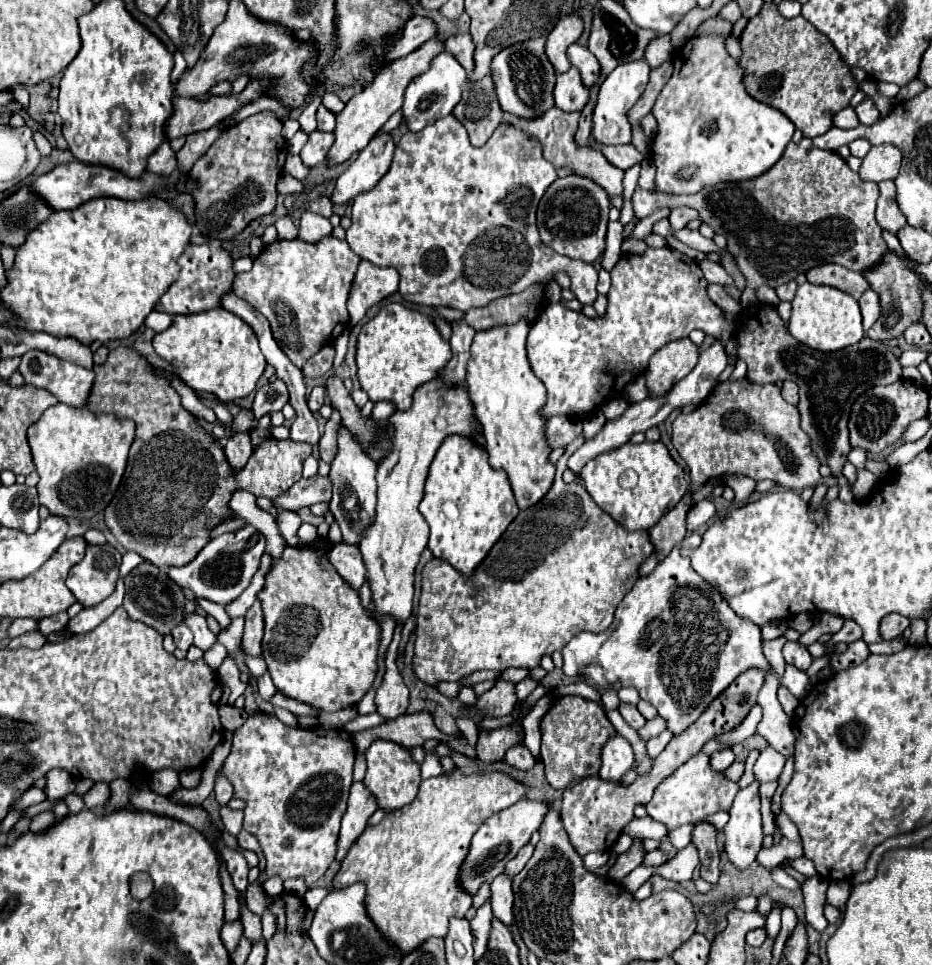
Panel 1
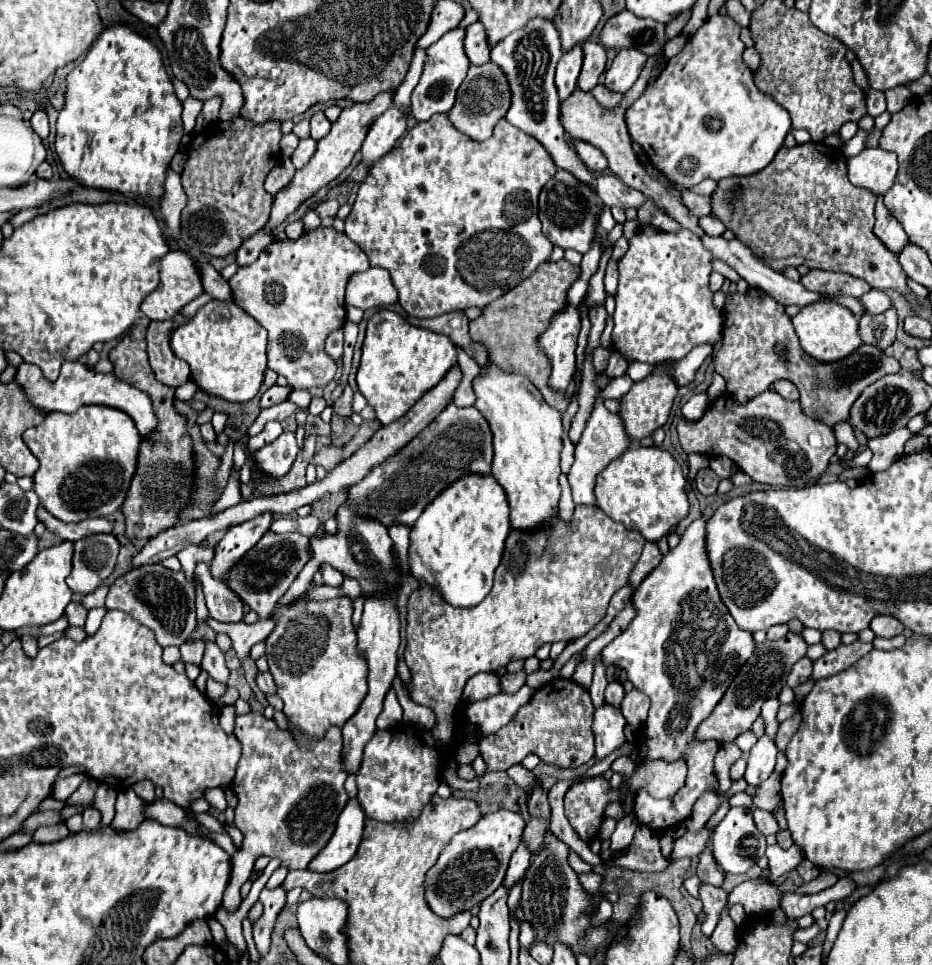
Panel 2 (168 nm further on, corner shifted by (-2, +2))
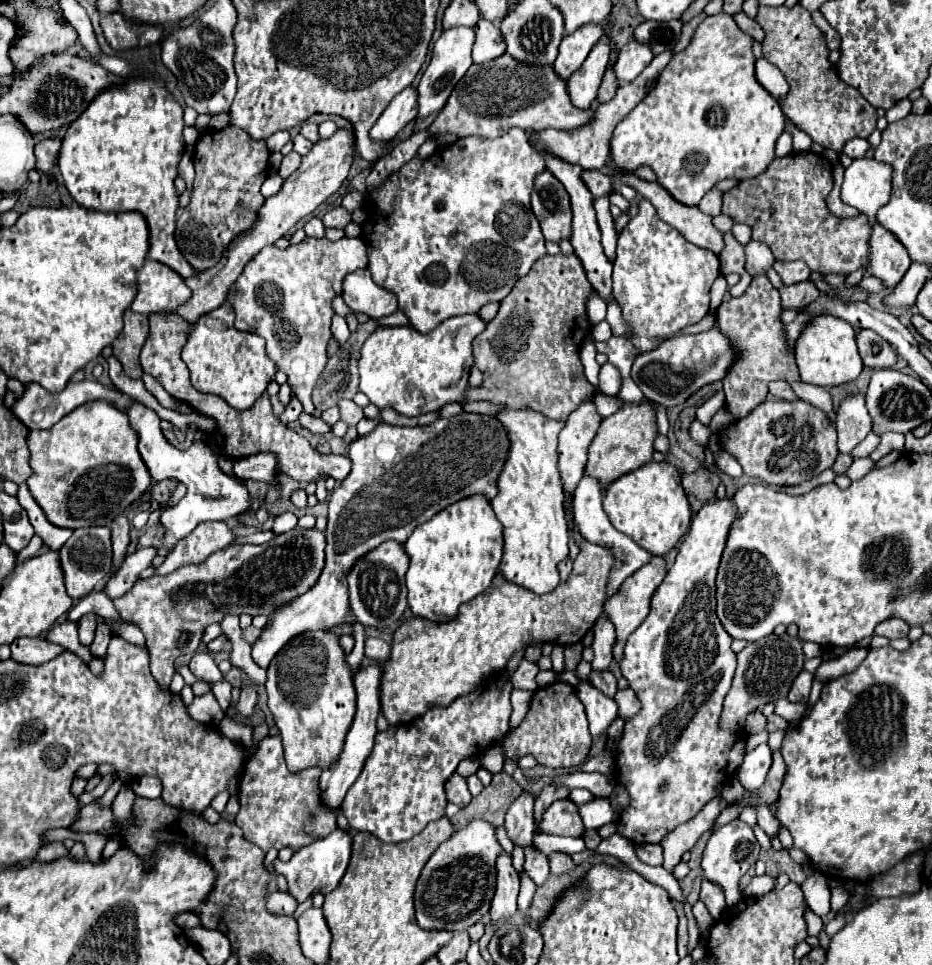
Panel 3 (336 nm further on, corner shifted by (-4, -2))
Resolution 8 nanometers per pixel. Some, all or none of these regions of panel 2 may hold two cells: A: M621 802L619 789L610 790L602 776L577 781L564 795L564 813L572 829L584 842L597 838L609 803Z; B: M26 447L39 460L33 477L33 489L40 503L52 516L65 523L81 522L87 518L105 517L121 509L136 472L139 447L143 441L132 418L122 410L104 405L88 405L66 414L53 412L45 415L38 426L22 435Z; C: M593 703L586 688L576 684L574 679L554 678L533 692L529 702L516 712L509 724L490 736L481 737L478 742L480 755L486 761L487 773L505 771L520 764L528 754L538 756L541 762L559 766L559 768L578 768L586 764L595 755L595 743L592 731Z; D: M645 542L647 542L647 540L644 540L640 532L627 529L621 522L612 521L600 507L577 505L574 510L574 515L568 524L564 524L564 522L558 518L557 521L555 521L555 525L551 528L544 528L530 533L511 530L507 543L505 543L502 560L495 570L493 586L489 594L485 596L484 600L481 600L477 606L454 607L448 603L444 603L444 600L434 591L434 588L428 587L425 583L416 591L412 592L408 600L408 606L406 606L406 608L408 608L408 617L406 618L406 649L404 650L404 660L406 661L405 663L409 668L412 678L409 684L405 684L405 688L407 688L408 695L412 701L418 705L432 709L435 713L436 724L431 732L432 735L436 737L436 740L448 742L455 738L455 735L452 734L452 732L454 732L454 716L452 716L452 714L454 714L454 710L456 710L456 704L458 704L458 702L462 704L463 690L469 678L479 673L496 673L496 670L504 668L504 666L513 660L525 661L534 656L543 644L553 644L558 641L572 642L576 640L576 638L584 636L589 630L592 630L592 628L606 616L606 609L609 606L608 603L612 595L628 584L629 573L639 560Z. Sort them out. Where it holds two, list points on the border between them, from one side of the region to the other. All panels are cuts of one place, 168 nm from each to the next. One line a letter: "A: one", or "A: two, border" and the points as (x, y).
A: one
B: one
C: one
D: one

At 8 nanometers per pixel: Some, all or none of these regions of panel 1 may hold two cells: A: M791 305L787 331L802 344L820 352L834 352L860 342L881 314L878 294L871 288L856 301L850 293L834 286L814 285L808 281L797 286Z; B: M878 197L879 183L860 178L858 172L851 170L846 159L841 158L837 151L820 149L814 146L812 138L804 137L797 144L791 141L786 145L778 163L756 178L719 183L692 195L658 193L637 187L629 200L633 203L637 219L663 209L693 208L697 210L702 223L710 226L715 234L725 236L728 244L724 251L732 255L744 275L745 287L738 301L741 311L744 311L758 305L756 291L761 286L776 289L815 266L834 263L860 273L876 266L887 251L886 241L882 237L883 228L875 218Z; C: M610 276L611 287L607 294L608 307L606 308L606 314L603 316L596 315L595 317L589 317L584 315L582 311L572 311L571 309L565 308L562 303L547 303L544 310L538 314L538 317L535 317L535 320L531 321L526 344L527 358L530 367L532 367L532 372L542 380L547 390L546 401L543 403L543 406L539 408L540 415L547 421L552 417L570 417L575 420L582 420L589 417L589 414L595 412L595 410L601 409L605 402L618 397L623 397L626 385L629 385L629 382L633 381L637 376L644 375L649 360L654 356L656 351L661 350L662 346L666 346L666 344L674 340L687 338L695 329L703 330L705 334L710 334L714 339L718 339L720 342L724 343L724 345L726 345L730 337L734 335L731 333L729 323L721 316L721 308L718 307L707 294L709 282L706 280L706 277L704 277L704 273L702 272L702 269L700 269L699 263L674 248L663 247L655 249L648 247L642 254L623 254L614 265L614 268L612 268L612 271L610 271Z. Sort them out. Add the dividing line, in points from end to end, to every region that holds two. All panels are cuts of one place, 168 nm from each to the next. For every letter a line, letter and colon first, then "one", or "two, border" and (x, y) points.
A: two, border (857, 300), (862, 318), (862, 329), (865, 333)
B: one
C: one

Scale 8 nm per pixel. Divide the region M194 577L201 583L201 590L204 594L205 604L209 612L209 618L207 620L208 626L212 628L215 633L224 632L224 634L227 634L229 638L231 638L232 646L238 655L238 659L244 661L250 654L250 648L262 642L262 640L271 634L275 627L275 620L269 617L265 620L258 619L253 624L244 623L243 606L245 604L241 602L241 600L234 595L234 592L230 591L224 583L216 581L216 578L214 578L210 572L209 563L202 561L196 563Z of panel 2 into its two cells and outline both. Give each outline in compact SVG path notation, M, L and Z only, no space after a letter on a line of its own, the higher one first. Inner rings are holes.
M202 561L196 563L194 577L201 583L201 590L210 618L223 623L243 621L243 606L245 604L224 583L216 581L210 572L209 563Z
M209 617L207 623L215 633L224 632L231 638L232 646L240 661L244 661L250 654L250 648L266 639L275 627L275 620L272 617L265 620L258 619L253 624L246 624L244 621L223 623Z

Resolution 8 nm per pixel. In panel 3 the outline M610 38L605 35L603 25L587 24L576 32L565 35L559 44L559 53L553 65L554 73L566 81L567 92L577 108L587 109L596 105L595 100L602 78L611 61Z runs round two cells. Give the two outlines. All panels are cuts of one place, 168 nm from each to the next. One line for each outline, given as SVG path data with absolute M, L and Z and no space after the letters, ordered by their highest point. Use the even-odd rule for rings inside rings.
M587 24L576 32L565 35L559 44L559 53L553 65L554 73L568 81L585 63L594 44L605 36L603 25L598 24Z
M601 38L591 48L582 67L566 81L567 92L577 108L587 109L596 105L599 86L611 61L611 49L610 38Z

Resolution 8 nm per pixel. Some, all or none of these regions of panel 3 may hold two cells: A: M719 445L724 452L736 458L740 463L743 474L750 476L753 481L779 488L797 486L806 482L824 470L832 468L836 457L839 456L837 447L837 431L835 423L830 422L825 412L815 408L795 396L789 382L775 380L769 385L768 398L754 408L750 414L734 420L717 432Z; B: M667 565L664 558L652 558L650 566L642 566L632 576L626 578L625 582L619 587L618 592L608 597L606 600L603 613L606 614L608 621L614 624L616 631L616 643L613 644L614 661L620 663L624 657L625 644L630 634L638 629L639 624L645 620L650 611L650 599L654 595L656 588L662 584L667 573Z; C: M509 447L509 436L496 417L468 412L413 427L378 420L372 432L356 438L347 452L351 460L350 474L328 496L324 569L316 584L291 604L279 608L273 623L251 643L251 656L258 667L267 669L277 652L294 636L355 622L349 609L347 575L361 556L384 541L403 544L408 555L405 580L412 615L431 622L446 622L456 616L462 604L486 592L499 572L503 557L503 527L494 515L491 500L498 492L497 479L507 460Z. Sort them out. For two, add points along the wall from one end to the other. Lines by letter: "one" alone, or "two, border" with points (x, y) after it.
A: two, border (769, 396), (790, 401), (799, 399)
B: one
C: two, border (490, 500), (483, 494), (473, 494), (466, 498), (460, 498), (420, 523), (402, 543)

